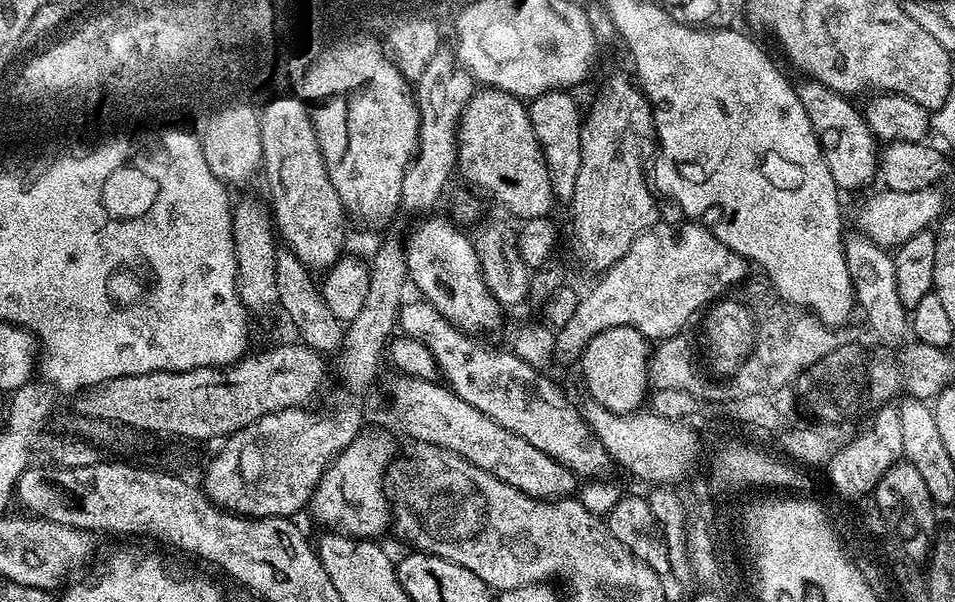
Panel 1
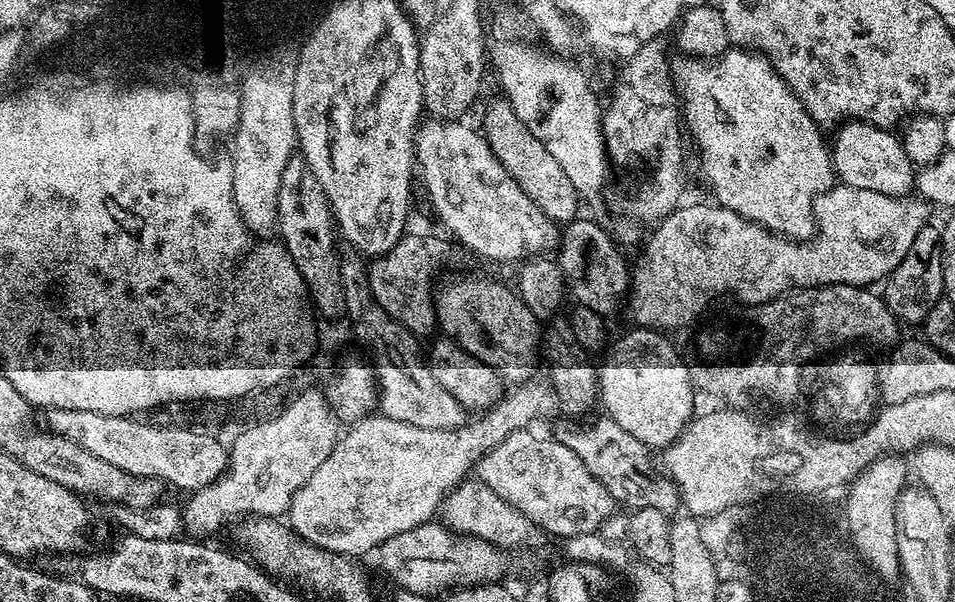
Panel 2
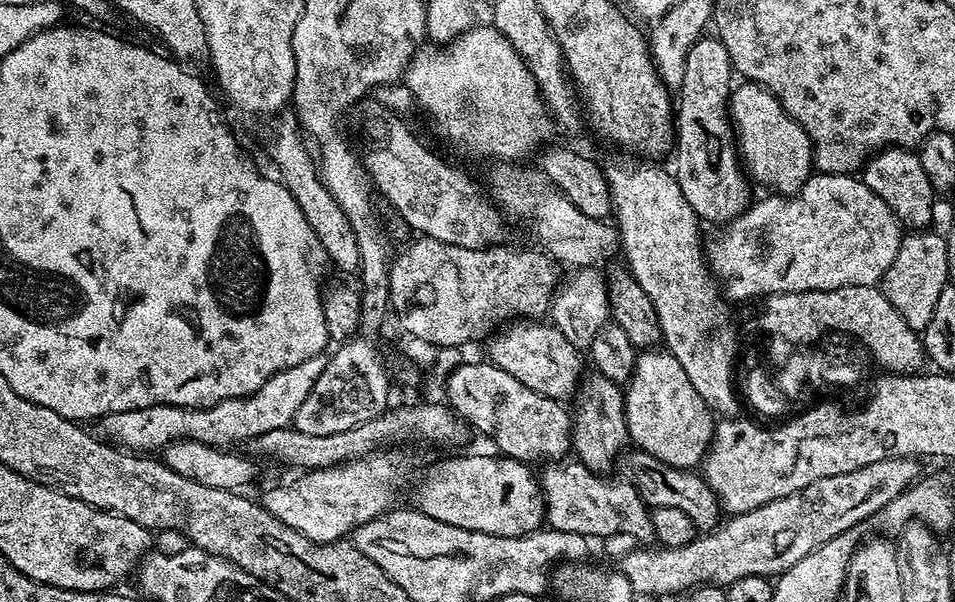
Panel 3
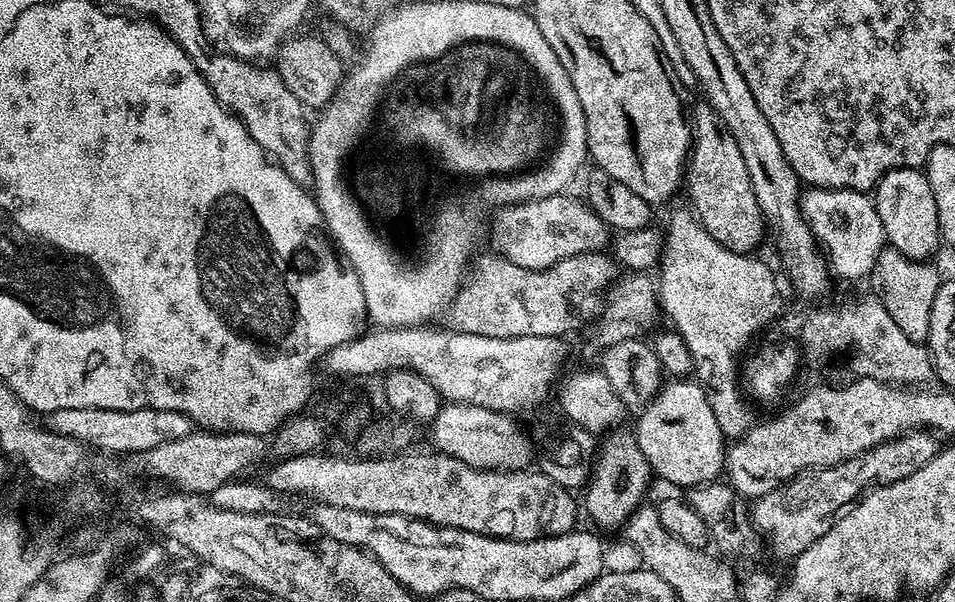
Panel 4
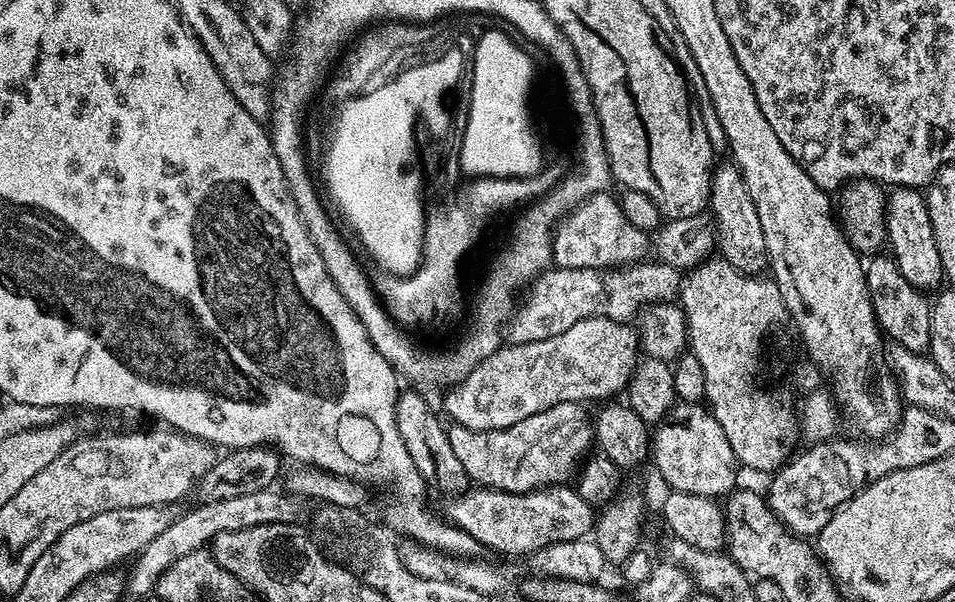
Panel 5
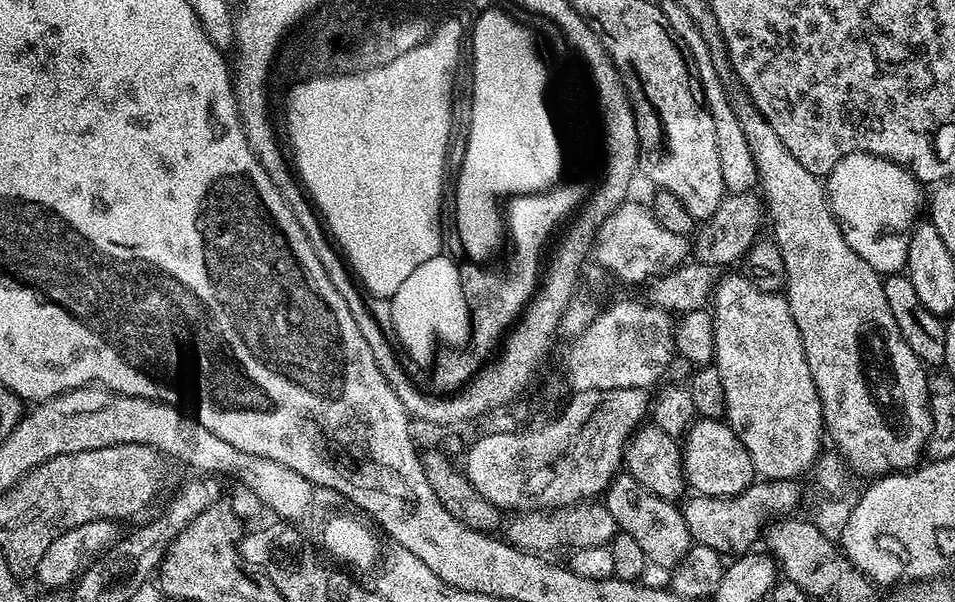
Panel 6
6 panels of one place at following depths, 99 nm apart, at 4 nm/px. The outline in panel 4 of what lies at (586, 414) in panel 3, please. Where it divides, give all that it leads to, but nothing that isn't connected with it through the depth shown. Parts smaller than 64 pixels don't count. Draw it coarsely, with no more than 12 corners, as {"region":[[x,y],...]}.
{"region":[[633,431],[610,432],[584,492],[598,526],[623,527],[653,474]]}

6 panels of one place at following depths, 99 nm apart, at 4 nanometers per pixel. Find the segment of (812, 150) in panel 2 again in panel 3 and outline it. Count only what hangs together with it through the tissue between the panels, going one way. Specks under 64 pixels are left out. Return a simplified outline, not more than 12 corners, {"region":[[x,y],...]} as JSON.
{"region":[[760,84],[731,89],[747,175],[790,197],[814,172],[812,140]]}

